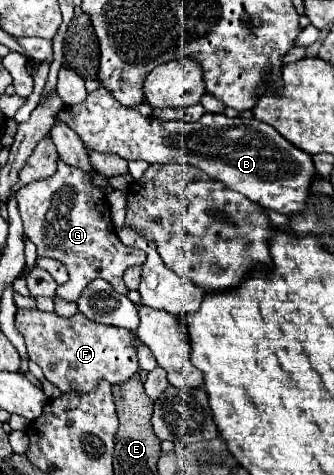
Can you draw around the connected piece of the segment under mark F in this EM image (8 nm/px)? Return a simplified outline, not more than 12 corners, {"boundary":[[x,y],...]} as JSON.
{"boundary":[[18,309],[30,361],[62,393],[140,371],[130,329]]}

